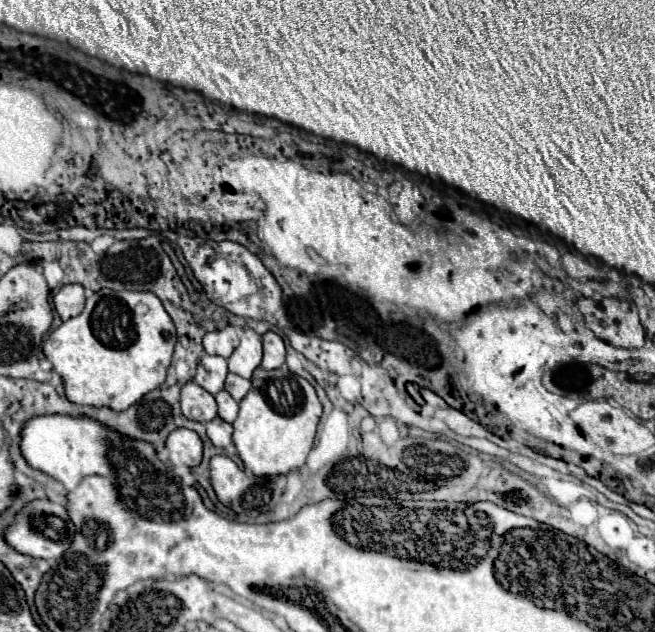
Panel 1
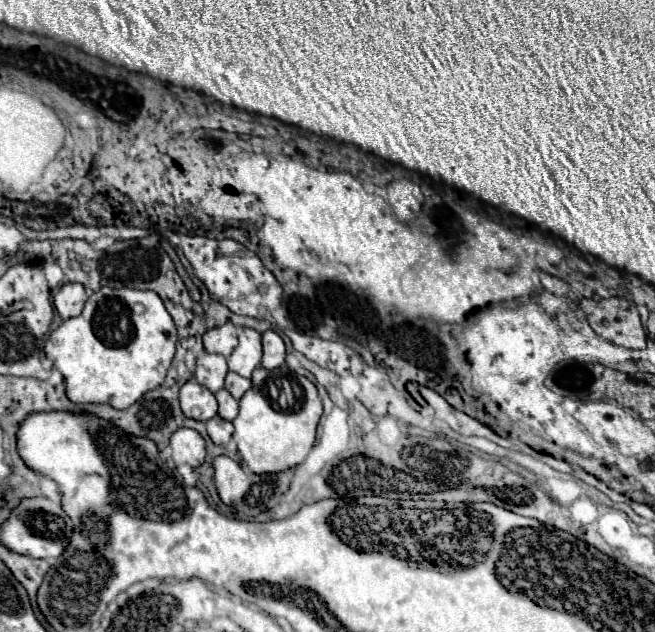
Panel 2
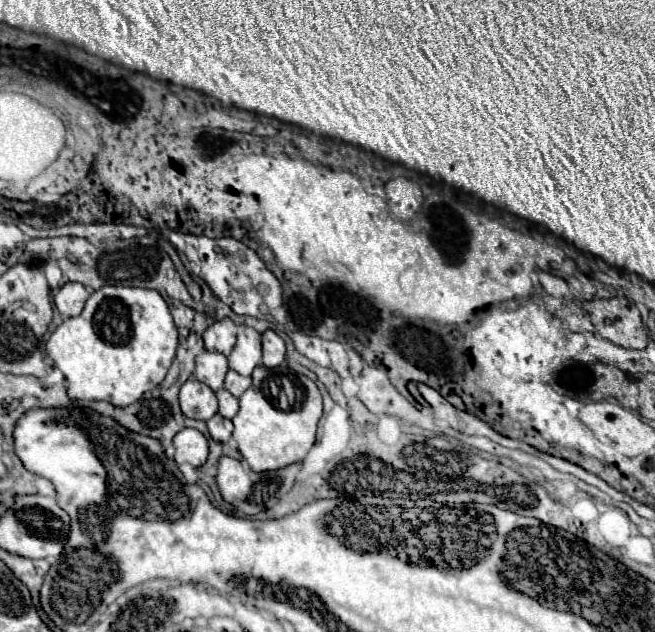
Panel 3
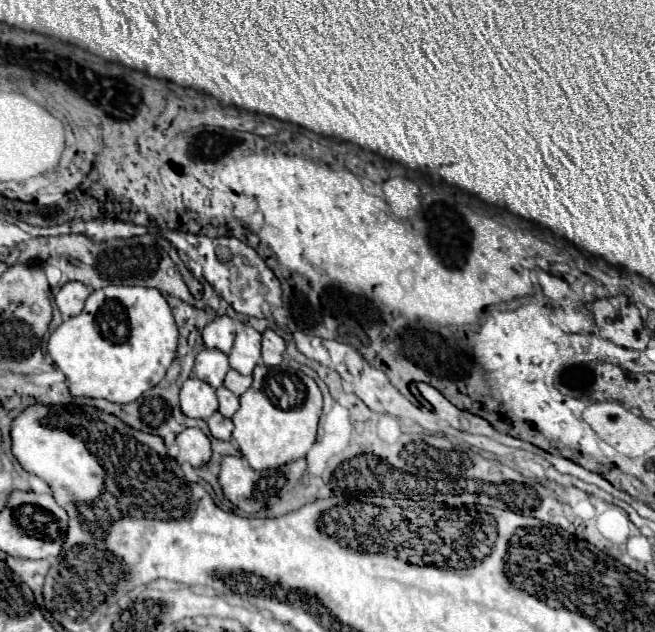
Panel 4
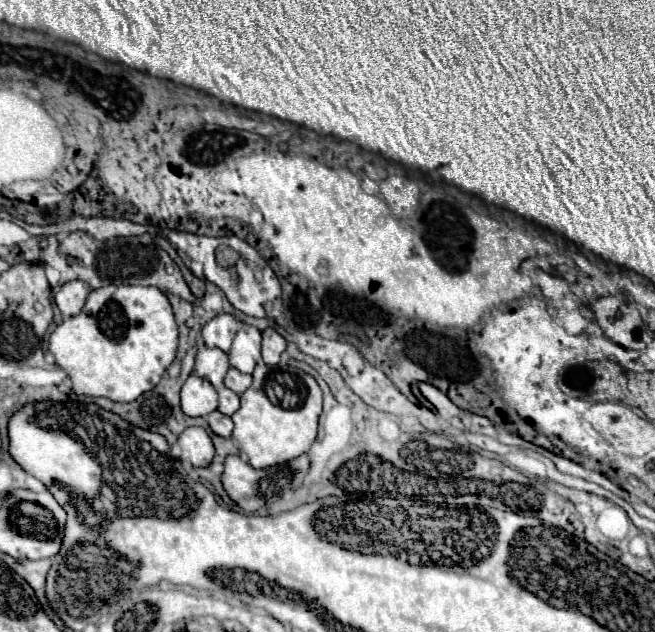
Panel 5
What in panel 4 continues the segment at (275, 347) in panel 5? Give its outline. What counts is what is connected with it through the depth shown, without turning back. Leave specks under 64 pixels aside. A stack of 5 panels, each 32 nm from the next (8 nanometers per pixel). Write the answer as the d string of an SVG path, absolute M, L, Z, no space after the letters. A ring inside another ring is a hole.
M266 330L262 334L262 360L266 366L278 366L282 362L284 350L286 344L274 330Z

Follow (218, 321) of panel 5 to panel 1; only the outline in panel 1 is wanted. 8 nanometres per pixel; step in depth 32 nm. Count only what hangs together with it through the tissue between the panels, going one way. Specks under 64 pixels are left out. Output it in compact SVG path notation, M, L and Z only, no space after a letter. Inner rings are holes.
M226 326L224 330L206 332L206 336L204 336L204 350L208 354L230 358L230 354L234 352L238 342L240 342L238 340L238 330L234 326Z

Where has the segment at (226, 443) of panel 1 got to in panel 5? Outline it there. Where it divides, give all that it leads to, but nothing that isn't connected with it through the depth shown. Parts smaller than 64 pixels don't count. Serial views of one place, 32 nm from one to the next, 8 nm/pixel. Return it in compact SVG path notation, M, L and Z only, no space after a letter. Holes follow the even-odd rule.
M212 412L206 420L208 420L208 426L212 428L212 432L216 436L222 436L222 438L230 438L232 436L234 424L232 424L232 420L228 416L224 416L220 412Z

